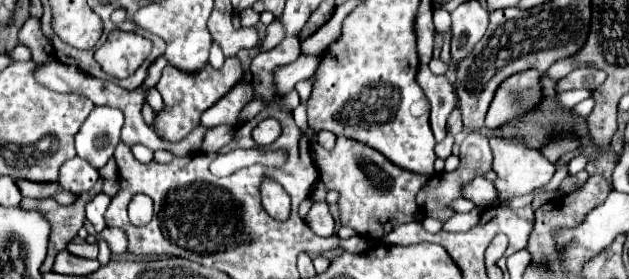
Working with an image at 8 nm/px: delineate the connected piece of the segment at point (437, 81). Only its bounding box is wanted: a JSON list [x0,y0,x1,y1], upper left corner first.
[418,65,454,143]

